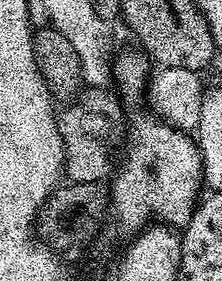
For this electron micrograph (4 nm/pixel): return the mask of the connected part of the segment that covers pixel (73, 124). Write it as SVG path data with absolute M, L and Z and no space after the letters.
M82 86L75 98L62 106L65 108L57 111L59 137L63 137L65 150L64 174L68 182L101 183L104 175L110 174L109 138L113 135L113 126L116 125L121 111L117 108L118 100L113 100L109 93L103 87Z

